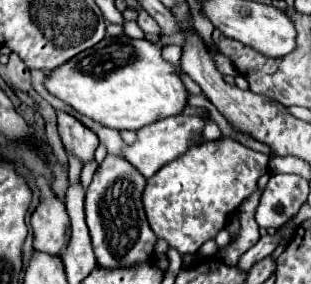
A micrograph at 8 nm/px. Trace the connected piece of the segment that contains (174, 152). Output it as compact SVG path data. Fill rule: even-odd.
M175 115L175 117L167 117L161 121L155 121L151 125L145 125L137 131L137 139L135 143L131 143L129 147L125 147L121 151L121 157L125 161L129 161L143 177L151 177L155 175L167 161L179 157L181 153L185 153L189 149L189 139L195 131L203 129L203 121L199 121L199 117L185 117L185 115Z

